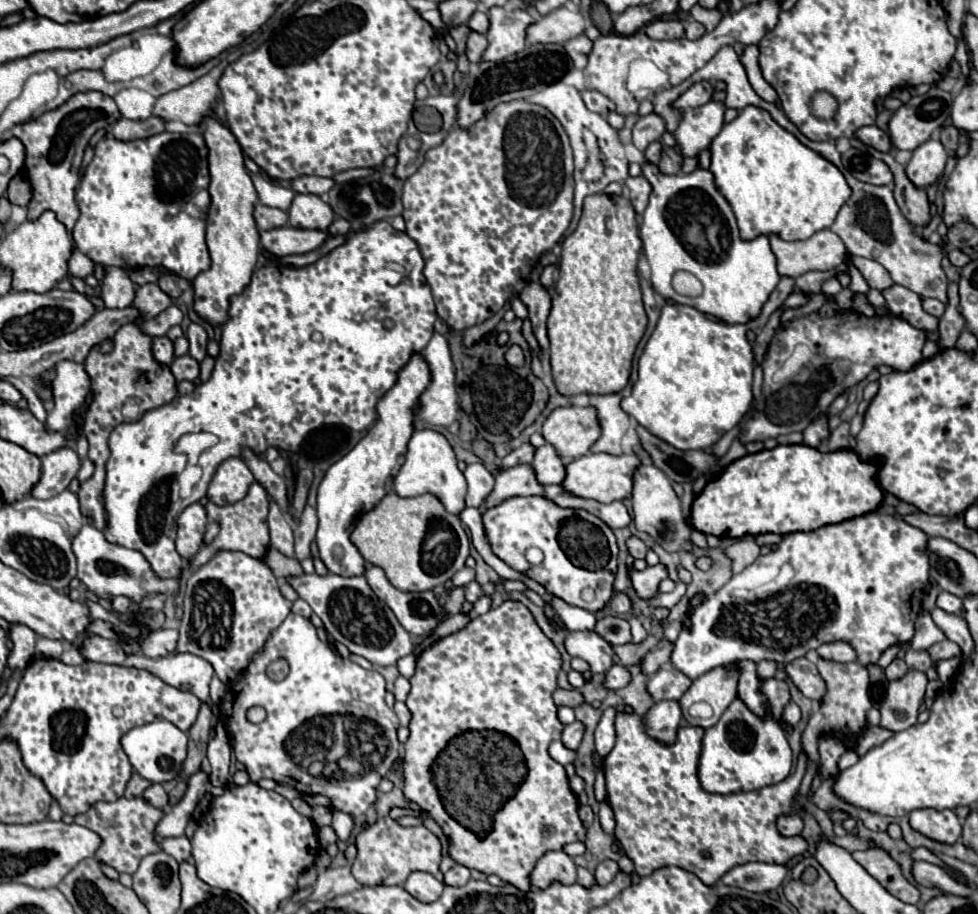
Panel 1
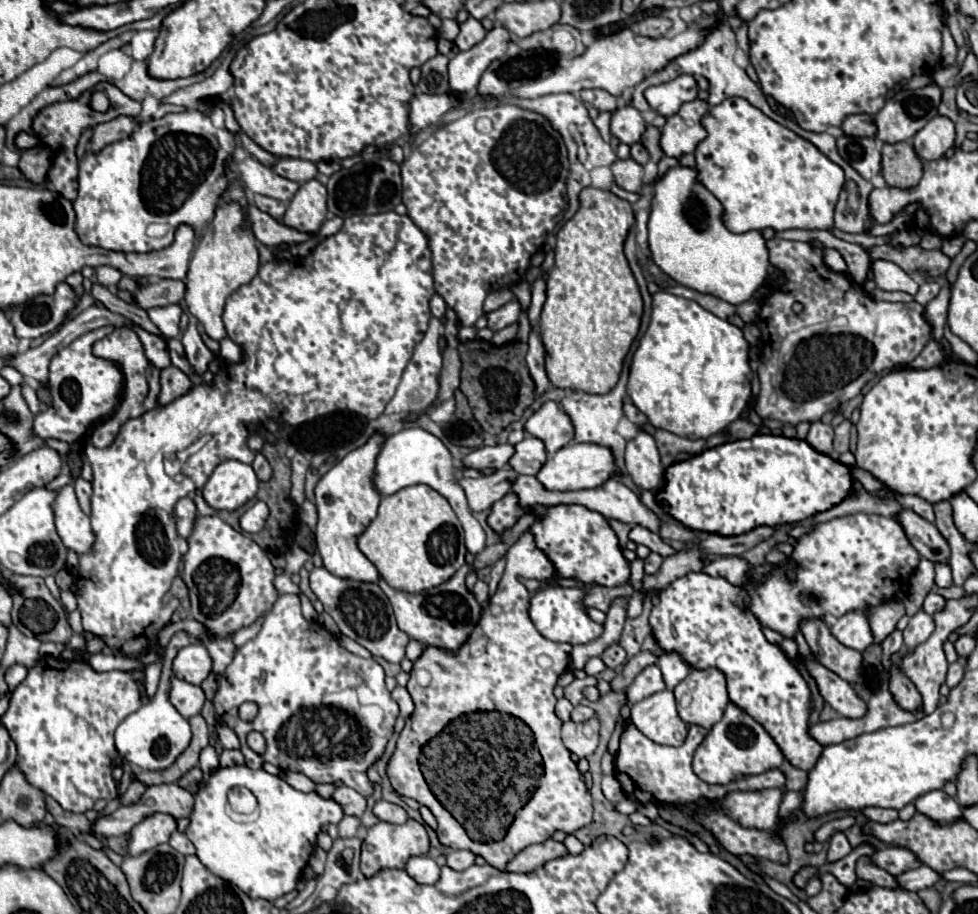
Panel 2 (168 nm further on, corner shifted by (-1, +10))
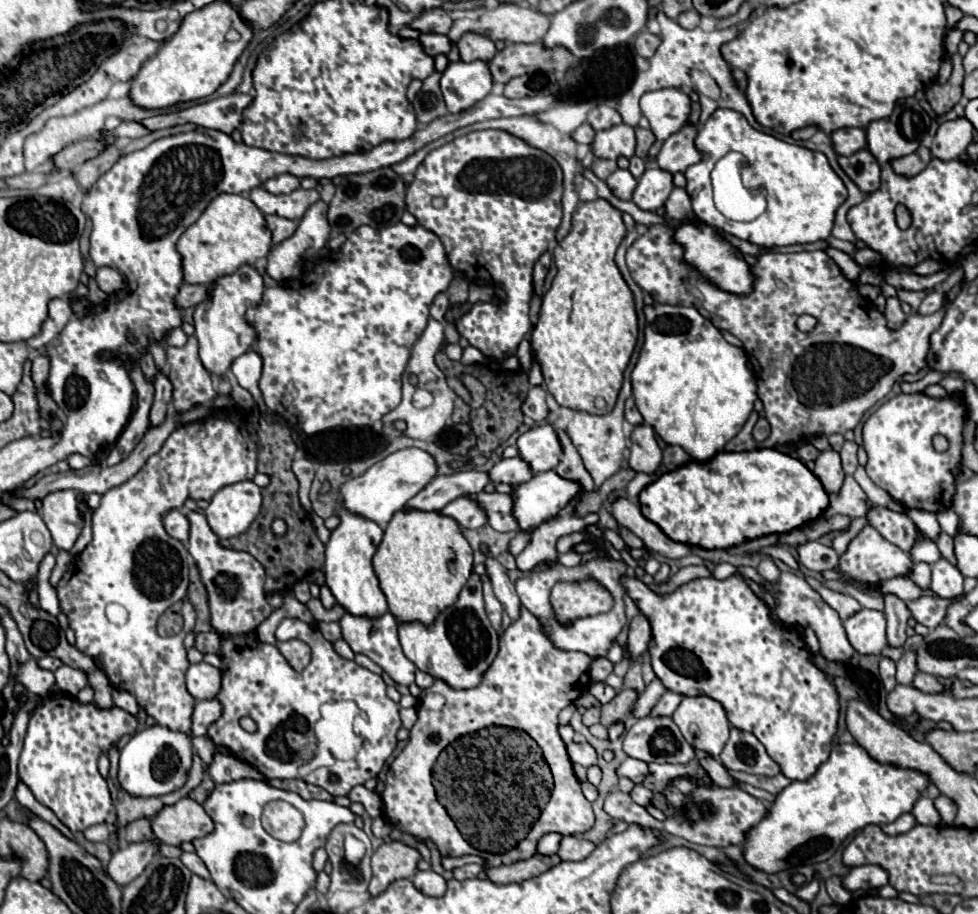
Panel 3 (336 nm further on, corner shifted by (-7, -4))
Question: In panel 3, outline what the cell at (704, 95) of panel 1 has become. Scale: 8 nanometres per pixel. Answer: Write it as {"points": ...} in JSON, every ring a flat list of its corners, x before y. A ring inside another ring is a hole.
{"points":[[658,89,642,95,642,115,650,121,650,129,656,135,648,154,649,161,655,161,663,142,688,123,692,111,690,103,690,97,680,89]]}

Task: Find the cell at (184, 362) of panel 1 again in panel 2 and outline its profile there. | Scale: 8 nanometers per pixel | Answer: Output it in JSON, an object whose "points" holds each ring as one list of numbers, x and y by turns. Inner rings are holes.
{"points":[[168,367,160,373,160,395,158,395,158,405,168,405,170,401,182,397,182,393,186,393,186,389,192,387,192,381,186,373,182,373,178,367]]}

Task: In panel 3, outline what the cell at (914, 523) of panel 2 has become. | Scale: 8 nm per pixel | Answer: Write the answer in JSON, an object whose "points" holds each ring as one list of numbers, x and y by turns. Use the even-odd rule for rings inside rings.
{"points":[[876,505,868,511,866,517,882,533,882,537,886,537,906,553,910,553,914,543,918,541,918,529,904,513,894,513,886,507]]}

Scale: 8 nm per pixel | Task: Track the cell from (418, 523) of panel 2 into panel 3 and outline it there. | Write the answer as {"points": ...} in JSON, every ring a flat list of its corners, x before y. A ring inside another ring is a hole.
{"points":[[400,509,388,521,372,565,380,579,380,589,388,599,390,613,398,621,432,625,432,619,458,599,460,589,468,581,472,573,472,549,452,517,440,511]]}

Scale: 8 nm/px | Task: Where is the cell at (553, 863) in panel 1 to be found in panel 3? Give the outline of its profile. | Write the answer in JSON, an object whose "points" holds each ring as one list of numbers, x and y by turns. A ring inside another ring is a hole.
{"points":[[532,855,530,859,526,861,520,861,520,863,512,863,512,865,504,865,504,867,494,867,494,869,488,869,488,877,490,881,494,883,522,883,526,879,532,879,548,869,552,869,554,865,558,865,562,859,558,855]]}

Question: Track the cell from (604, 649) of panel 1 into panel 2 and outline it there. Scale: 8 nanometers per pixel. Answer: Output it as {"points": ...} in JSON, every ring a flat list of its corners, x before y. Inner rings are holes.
{"points":[[548,579,542,583,542,587,530,597,530,619,534,623,534,627,550,641,562,641,562,643,570,643,570,645,582,645,588,643,596,637,602,635,602,625,594,623,588,613,586,613,586,605,584,595,586,589,590,585,582,585,582,587,560,587,554,585,554,579]]}

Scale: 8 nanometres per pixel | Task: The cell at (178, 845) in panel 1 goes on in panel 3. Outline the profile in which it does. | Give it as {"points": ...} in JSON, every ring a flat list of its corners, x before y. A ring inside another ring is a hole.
{"points":[[182,853,182,855,180,855,180,861,182,861,192,873,196,873,196,875,200,875,200,877,204,877,204,879,210,877,210,875,208,875,208,869,204,867,202,859,200,859,196,853]]}

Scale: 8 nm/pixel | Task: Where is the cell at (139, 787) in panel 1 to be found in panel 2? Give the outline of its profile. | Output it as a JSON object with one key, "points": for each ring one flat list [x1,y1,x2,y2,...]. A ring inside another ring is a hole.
{"points":[[132,781,132,783,130,783,130,787,126,789,126,793,122,795,122,805,132,805,132,803,138,803,144,791,146,791,146,787,144,787,142,783]]}

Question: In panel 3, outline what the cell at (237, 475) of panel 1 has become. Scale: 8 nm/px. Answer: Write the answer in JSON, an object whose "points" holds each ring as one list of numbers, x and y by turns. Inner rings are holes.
{"points":[[240,481,222,487,206,507,206,519,212,531,220,537,244,533,260,513,262,495,254,481]]}

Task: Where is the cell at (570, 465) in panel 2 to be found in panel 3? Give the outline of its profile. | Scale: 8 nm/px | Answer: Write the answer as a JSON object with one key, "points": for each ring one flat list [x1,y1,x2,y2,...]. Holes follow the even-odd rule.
{"points":[[546,471,534,475,528,483,514,489,514,515,520,529,530,531,538,527,544,519,554,517,582,491,580,483,574,479,564,479,556,471]]}

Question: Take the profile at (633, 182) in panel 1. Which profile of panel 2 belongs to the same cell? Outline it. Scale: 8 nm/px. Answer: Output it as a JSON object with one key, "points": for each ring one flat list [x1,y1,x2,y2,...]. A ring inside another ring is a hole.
{"points":[[616,159,614,165,610,165,614,173,614,181,618,187,626,191,640,193,644,185,644,169,634,159]]}

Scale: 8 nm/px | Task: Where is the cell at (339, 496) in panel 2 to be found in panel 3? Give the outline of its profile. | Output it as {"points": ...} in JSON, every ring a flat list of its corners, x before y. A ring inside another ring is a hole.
{"points":[[344,507,336,509,336,517,340,519,338,527,330,533,326,543,326,561,324,561,324,575,326,585,330,587,336,601,352,615,366,615,366,617,380,617,388,611,386,597,380,589,378,577,372,569,372,555,382,541,382,527,358,513,352,513]]}

